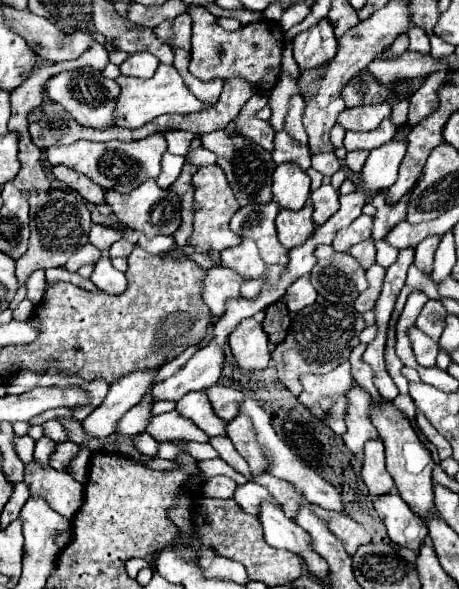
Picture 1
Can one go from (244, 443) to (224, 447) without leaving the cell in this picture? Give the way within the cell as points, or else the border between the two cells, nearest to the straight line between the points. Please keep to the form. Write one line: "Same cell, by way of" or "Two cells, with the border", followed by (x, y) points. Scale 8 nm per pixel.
Two cells, with the border (226, 435), (233, 442), (239, 455), (248, 463), (253, 475)

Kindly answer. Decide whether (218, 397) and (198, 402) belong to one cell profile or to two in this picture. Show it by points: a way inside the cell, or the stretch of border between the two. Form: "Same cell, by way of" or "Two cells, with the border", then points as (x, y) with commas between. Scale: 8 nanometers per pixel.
Two cells, with the border (205, 390), (215, 415), (226, 422)

